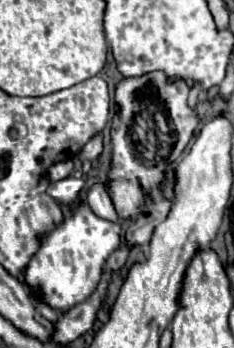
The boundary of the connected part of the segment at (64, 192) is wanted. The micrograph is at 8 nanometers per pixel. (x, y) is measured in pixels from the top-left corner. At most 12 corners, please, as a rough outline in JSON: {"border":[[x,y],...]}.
{"border":[[68,176],[52,182],[48,194],[60,204],[72,204],[84,186]]}

